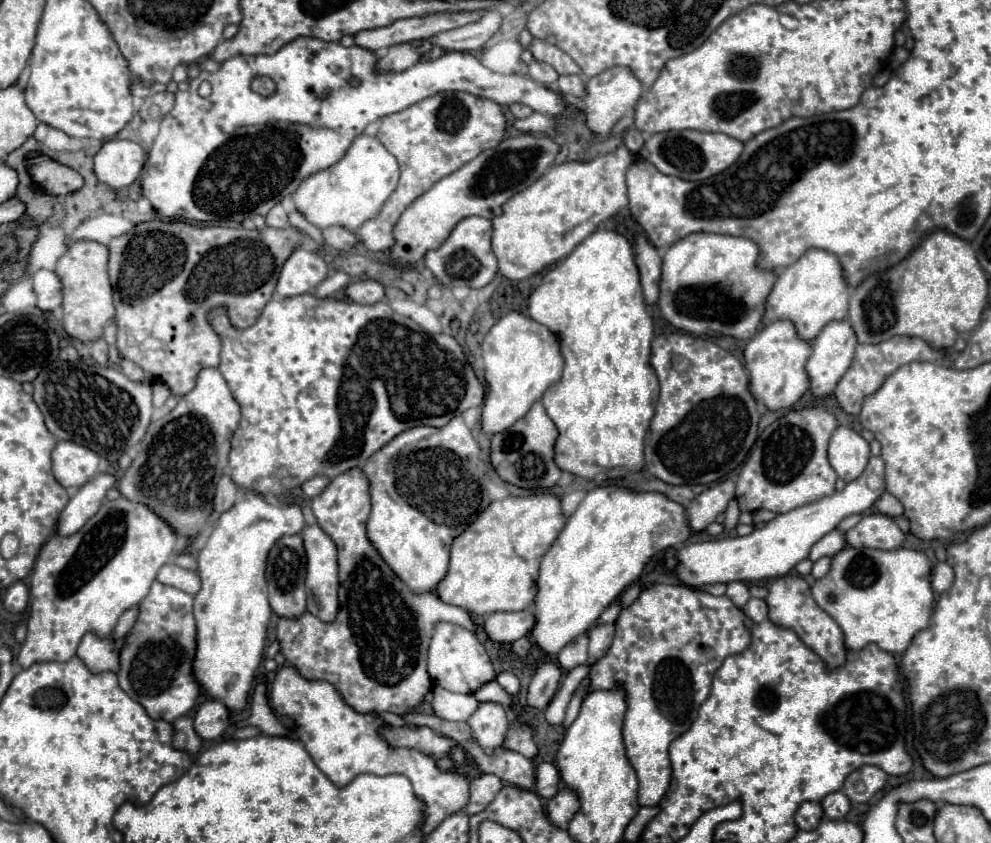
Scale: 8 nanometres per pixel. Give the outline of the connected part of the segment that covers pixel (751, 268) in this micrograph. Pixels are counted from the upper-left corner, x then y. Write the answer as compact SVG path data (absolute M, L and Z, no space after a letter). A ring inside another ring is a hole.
M690 233L668 247L662 259L660 301L662 315L692 335L720 333L748 341L764 321L764 301L770 295L776 271L758 267L758 245L748 237Z

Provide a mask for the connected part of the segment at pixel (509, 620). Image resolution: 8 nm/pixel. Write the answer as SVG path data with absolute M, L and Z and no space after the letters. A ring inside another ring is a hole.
M498 611L486 615L484 629L488 637L496 643L514 643L520 637L526 637L536 625L532 611Z

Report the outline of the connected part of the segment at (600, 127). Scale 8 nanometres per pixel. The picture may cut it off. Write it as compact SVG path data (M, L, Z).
M628 67L606 69L604 73L598 73L596 77L590 77L586 81L586 87L588 87L588 95L584 97L586 123L594 133L598 133L602 137L606 137L612 131L612 127L616 125L616 121L638 103L642 91L644 91L644 85L638 81L638 77Z

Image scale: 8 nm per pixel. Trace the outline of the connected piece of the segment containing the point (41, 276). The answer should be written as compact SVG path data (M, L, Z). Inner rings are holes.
M40 269L32 275L34 281L34 293L38 297L38 309L54 311L62 305L62 285L56 273Z

